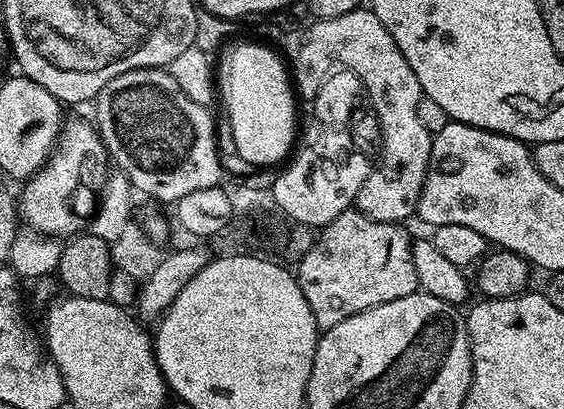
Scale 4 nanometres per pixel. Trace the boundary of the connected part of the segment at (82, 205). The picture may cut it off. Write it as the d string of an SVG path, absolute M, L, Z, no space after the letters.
M65 119L58 145L53 149L52 156L49 157L43 168L34 173L31 180L23 185L24 193L19 193L18 211L23 223L33 231L53 238L71 238L83 233L96 214L98 193L106 179L104 167L109 167L109 164L108 151L104 149L104 144L100 141L100 133L96 131L95 127L89 121L87 124L84 120Z

